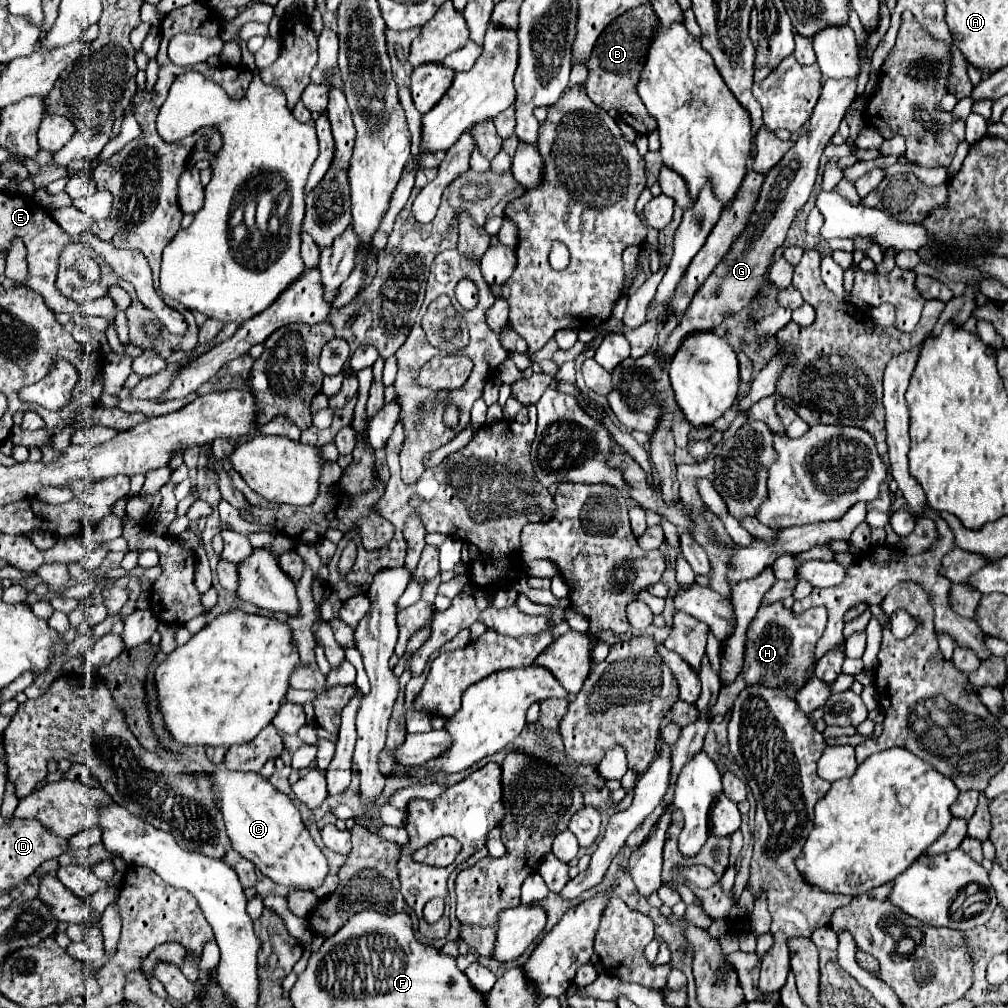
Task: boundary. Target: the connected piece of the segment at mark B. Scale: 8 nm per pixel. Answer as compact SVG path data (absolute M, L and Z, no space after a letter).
M641 4L617 20L609 24L609 28L603 32L601 40L597 40L593 48L593 56L587 62L589 78L587 78L587 96L593 104L601 106L603 110L617 110L621 120L627 122L637 134L651 134L655 132L657 124L653 124L653 118L645 112L645 106L641 104L641 98L635 92L635 84L641 74L641 66L645 62L645 52L649 48L649 40L653 36L653 30L657 28L657 16L651 8L651 4Z

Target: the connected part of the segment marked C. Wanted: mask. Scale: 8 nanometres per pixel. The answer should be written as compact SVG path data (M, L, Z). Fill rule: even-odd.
M221 766L221 770L209 774L209 778L213 780L213 794L225 816L225 826L229 838L233 840L233 848L237 848L243 858L253 862L261 874L281 886L315 890L323 884L329 874L327 858L309 836L301 822L299 810L287 796L277 800L253 800L265 796L265 792L261 792L263 789L275 789L268 780L253 772L229 772L225 766Z

